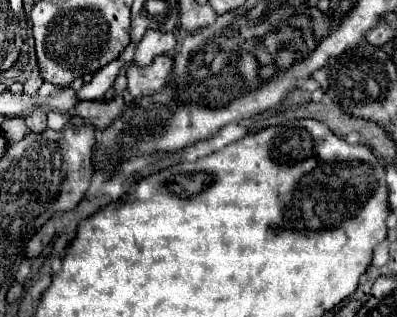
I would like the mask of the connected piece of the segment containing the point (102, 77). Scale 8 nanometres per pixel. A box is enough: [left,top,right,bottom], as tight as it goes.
[78,47,136,101]

